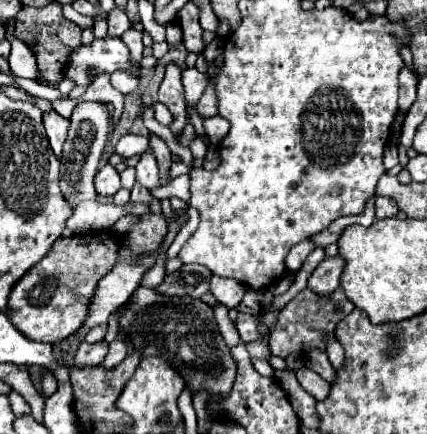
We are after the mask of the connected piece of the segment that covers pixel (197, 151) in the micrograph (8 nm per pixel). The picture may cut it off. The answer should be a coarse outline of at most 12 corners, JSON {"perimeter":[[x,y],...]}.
{"perimeter":[[195,137],[191,153],[195,157],[193,167],[203,169],[203,159],[207,153],[205,143]]}

